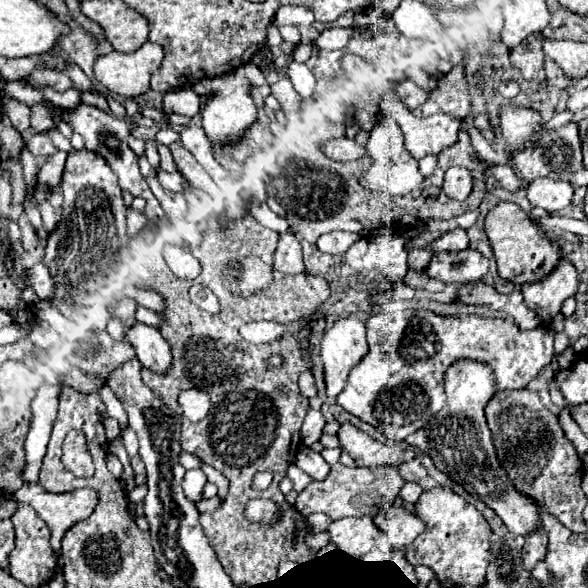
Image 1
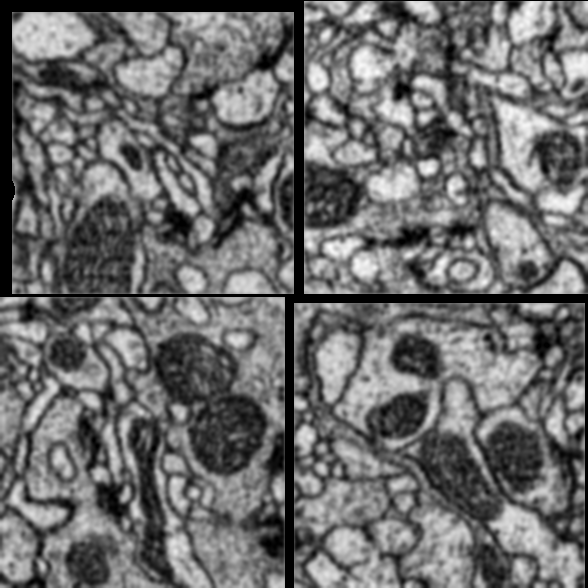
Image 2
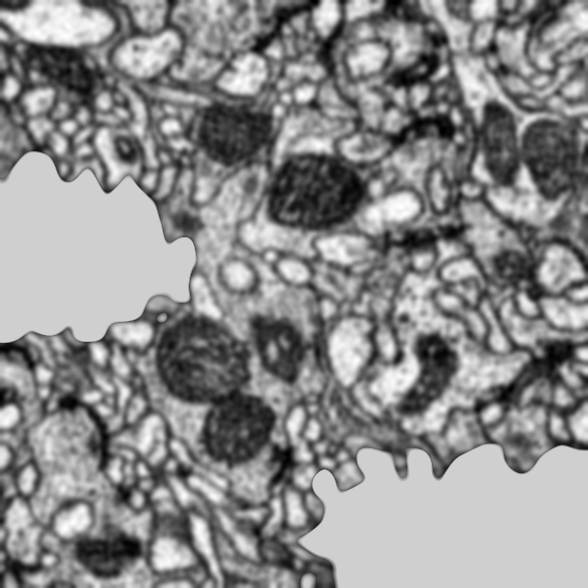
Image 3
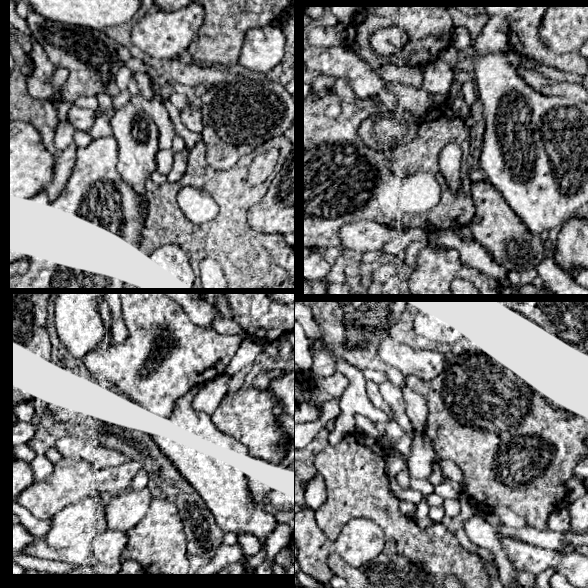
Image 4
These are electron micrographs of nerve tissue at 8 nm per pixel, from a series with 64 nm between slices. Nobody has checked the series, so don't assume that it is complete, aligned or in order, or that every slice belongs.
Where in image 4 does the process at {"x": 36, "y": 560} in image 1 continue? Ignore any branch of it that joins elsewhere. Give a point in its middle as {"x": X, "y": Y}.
{"x": 312, "y": 546}

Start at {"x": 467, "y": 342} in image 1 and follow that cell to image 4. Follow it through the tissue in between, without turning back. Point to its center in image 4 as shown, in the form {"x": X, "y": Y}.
{"x": 165, "y": 354}

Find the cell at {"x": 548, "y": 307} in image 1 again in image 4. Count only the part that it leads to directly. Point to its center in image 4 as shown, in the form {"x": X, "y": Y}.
{"x": 581, "y": 247}

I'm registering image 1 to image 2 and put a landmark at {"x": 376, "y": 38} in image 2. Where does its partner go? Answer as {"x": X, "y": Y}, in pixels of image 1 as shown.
{"x": 360, "y": 44}

